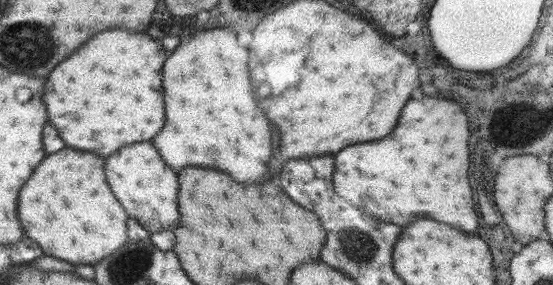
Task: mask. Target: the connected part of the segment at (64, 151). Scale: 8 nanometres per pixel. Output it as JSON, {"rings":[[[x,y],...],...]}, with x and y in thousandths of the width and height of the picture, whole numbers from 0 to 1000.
{"rings":[[[110,519],[78,554],[60,596],[34,667],[31,765],[45,828],[67,849],[85,898],[132,930],[170,933],[231,842],[226,818],[231,758],[193,660],[186,561],[128,519]]]}

